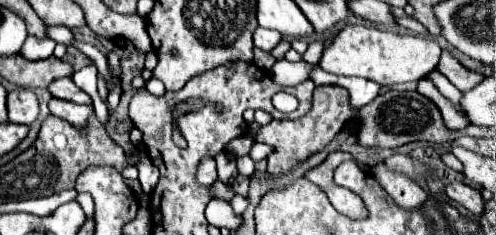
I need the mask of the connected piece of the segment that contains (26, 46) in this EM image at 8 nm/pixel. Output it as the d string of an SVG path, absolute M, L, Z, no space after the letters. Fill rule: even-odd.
M29 36L21 48L21 54L29 60L39 60L39 58L47 58L53 54L53 48L55 48L55 42L49 40L49 38L35 38L35 36Z

